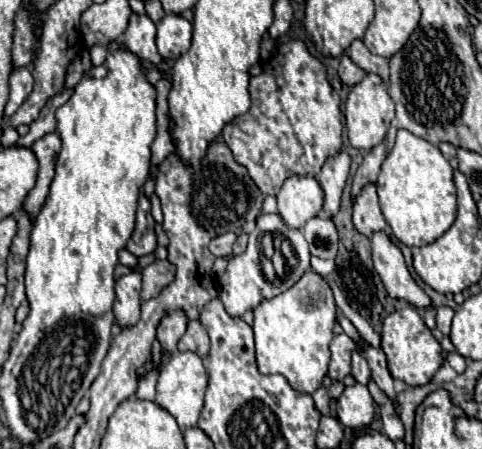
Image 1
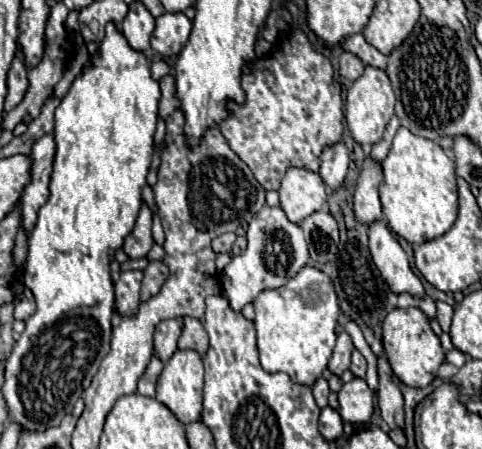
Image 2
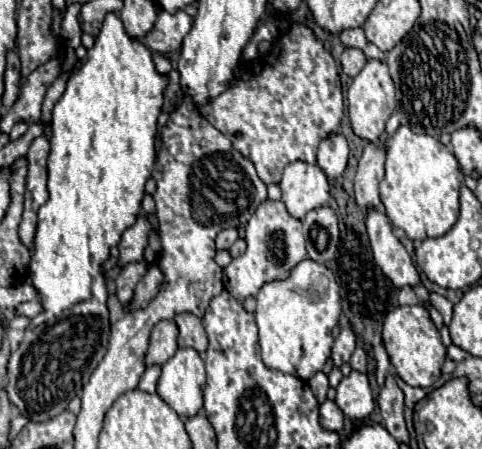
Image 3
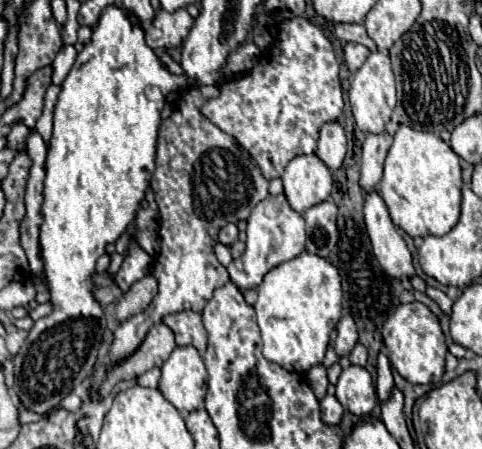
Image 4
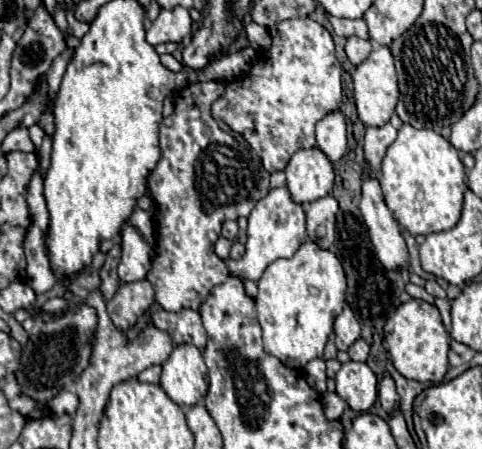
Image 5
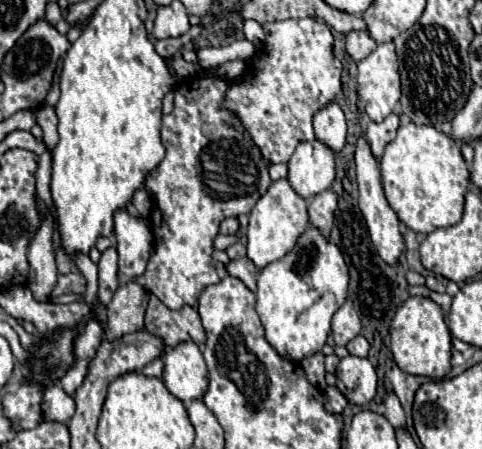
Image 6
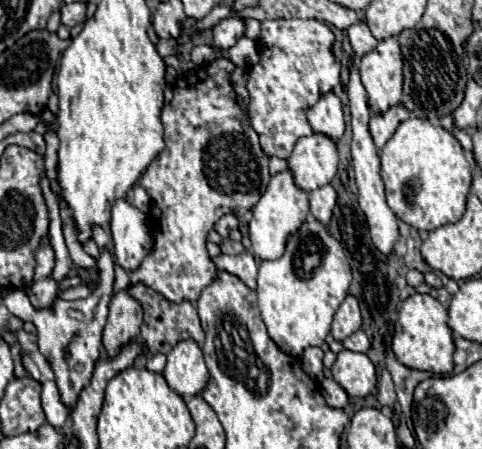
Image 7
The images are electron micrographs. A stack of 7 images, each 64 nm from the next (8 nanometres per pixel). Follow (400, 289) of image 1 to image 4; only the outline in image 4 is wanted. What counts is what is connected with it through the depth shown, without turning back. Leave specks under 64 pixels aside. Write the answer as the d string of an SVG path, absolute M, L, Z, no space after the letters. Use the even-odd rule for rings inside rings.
M378 192L364 196L364 222L368 236L372 238L374 256L378 258L384 272L394 278L412 278L416 272L412 266L410 250L404 238L398 234L398 228L390 220L388 208Z

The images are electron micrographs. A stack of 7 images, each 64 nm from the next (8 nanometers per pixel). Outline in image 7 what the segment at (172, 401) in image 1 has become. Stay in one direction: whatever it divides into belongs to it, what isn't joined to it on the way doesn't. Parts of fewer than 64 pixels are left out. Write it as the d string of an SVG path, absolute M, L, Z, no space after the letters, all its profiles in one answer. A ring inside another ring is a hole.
M182 340L176 344L176 348L172 348L162 374L168 384L184 398L202 394L210 378L202 350L194 340Z

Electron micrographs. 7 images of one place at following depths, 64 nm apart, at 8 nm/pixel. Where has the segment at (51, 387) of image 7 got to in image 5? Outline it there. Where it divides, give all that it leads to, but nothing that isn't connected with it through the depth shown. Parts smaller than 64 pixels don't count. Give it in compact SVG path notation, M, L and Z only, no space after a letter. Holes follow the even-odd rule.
M60 390L50 402L48 402L48 410L56 416L60 414L70 414L74 416L76 414L76 408L78 408L78 396L76 394L70 394L68 390Z

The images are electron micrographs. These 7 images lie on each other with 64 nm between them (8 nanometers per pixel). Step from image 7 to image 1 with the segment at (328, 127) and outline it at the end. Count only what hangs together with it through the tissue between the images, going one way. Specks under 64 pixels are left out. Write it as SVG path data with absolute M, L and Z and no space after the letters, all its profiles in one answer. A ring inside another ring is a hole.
M342 150L324 162L320 174L316 176L316 180L324 188L324 214L322 216L332 218L338 212L342 188L348 178L348 168L350 168L350 156L348 152Z

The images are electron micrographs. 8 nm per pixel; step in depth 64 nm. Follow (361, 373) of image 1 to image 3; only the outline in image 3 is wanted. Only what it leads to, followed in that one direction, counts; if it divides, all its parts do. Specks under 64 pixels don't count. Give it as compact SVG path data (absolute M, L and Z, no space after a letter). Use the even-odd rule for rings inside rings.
M358 346L354 352L352 352L352 358L350 358L350 366L358 372L366 372L366 352L362 346Z

